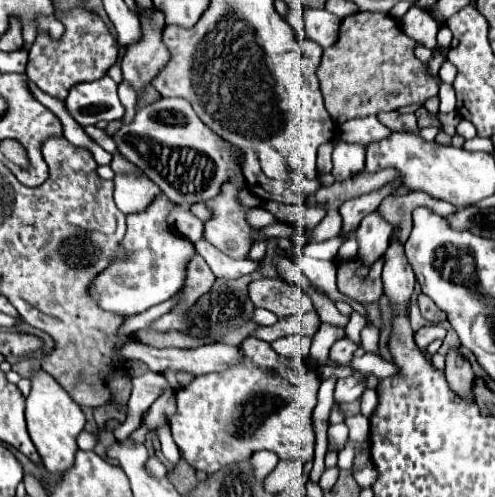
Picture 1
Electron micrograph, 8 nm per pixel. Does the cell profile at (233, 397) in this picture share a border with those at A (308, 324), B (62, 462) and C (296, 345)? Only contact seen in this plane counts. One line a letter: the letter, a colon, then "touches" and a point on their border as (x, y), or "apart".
A: touches (261, 339)
B: apart
C: touches (277, 352)

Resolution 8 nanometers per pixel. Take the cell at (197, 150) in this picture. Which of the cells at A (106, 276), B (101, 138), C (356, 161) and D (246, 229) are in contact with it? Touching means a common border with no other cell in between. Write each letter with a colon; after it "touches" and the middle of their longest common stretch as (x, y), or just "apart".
A: touches (168, 196)
B: touches (114, 143)
C: apart
D: touches (218, 192)

